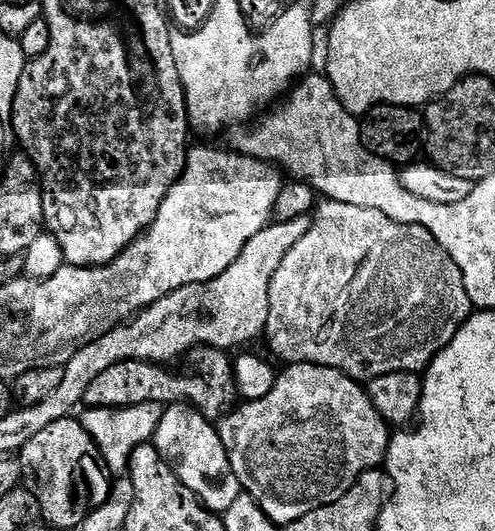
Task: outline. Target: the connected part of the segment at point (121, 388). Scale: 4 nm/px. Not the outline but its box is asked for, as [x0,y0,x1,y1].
[84,346,236,422]

